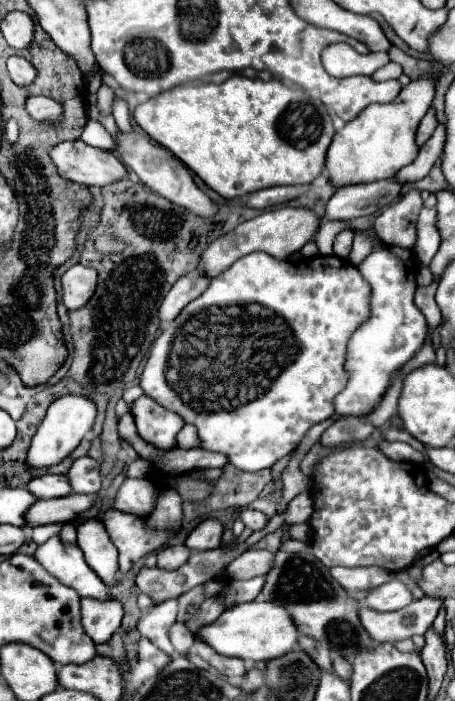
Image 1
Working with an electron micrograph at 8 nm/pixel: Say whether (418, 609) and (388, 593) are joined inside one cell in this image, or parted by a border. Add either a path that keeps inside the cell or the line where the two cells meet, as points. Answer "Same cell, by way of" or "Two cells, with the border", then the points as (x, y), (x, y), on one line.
Two cells, with the border (363, 606), (378, 610), (379, 612), (392, 612), (405, 608), (414, 600)

